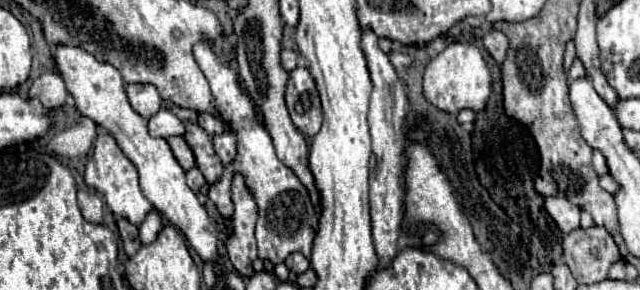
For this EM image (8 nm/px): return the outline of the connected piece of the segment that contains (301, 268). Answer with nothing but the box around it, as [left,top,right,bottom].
[284,253,310,273]

